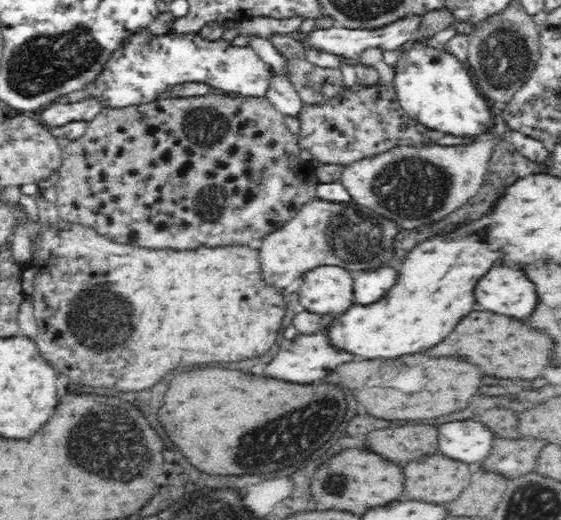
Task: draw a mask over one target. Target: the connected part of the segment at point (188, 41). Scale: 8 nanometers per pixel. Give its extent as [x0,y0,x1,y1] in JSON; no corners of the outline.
[69,30,274,107]

